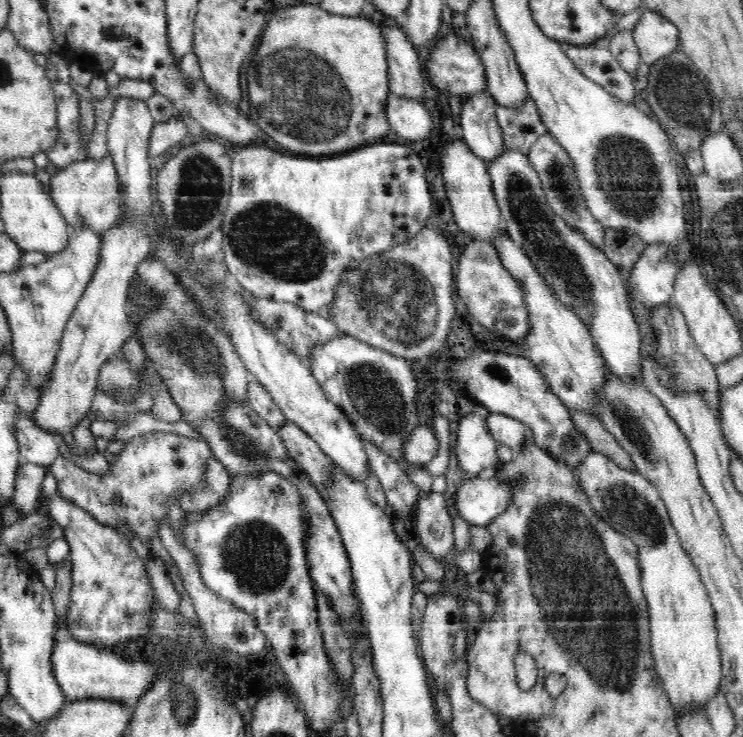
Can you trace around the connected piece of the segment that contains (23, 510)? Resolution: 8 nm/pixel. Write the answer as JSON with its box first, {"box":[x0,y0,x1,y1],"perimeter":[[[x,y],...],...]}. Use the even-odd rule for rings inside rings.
{"box":[14,461,48,518],"perimeter":[[[21,461],[17,470],[14,507],[22,518],[37,513],[40,508],[41,484],[48,468]]]}

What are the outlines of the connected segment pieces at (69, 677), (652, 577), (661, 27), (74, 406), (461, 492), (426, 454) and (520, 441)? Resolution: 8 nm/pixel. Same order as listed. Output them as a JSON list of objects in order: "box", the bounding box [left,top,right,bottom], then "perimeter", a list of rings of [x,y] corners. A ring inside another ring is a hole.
[{"box":[51,623,161,708],"perimeter":[[[60,623],[54,635],[54,648],[51,656],[52,670],[58,686],[62,689],[66,700],[111,700],[126,702],[128,708],[136,706],[138,700],[158,679],[161,672],[159,662],[132,660],[124,662],[118,654],[108,650],[98,650],[95,646],[78,642],[66,626]],[[134,698],[134,706],[132,706]]]},{"box":[576,451,721,712],"perimeter":[[[590,451],[576,468],[581,491],[600,520],[610,528],[628,536],[637,547],[637,564],[641,570],[641,587],[647,600],[650,624],[651,653],[654,666],[662,681],[663,690],[671,701],[674,712],[700,705],[719,692],[721,683],[721,654],[718,646],[716,614],[700,573],[693,565],[692,558],[684,551],[676,529],[670,521],[664,501],[656,488],[637,472],[619,468],[606,455]]]},{"box":[633,10,682,67],"perimeter":[[[650,10],[645,11],[633,30],[641,62],[653,67],[682,49],[679,29],[666,18]]]},{"box":[31,98,154,434],"perimeter":[[[114,98],[114,114],[107,127],[107,147],[120,181],[121,217],[111,229],[100,234],[100,254],[94,276],[66,323],[48,386],[41,389],[40,404],[31,413],[38,427],[54,434],[72,432],[86,417],[96,394],[99,368],[112,355],[119,354],[122,344],[134,335],[134,326],[130,325],[128,288],[132,278],[137,277],[138,264],[150,258],[152,251],[152,174],[148,146],[154,126],[146,100]]]},{"box":[454,474,510,526],"perimeter":[[[496,474],[464,480],[454,492],[458,517],[471,526],[487,526],[509,506],[510,488]]]},{"box":[403,425,439,468],"perimeter":[[[419,425],[404,441],[403,454],[405,462],[423,468],[438,452],[439,440],[430,425]]]},{"box":[485,413,525,454],"perimeter":[[[487,413],[485,423],[488,425],[489,434],[498,445],[509,446],[516,454],[524,444],[525,424],[502,413]]]}]

